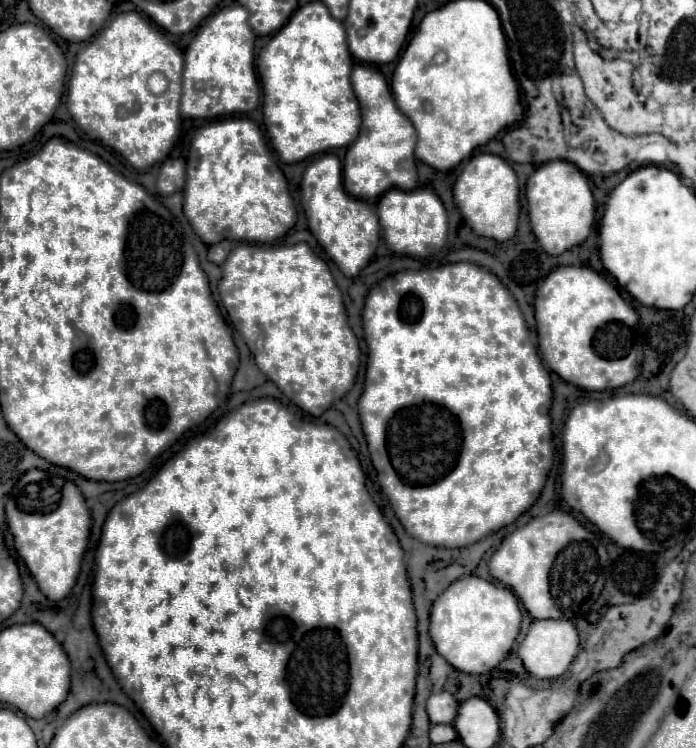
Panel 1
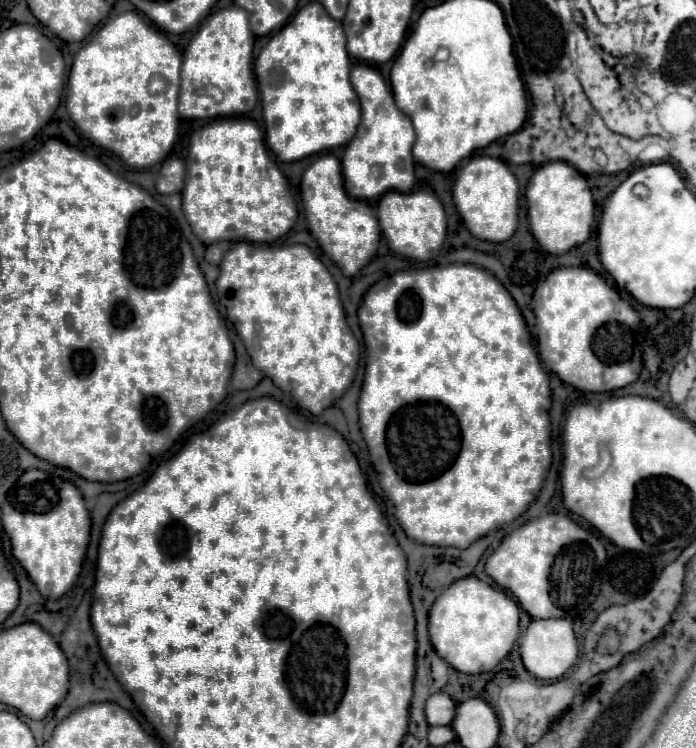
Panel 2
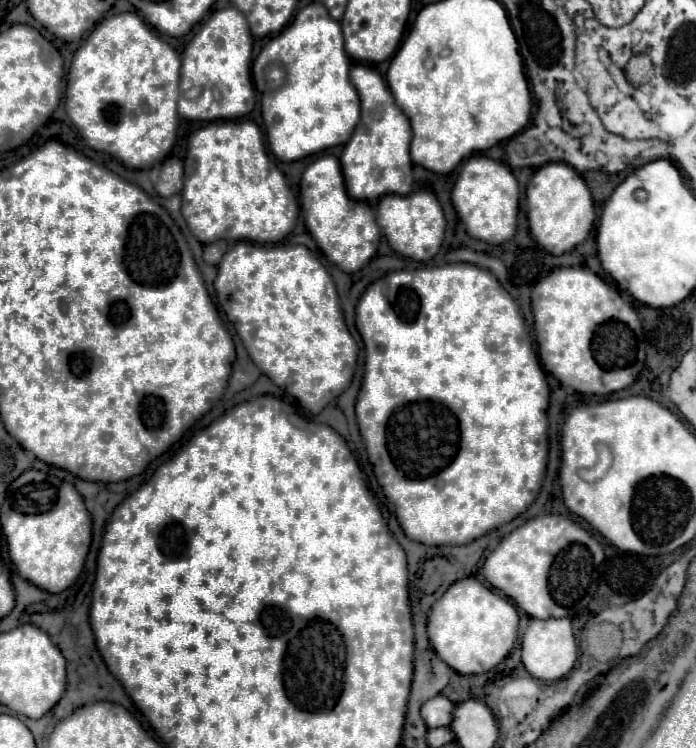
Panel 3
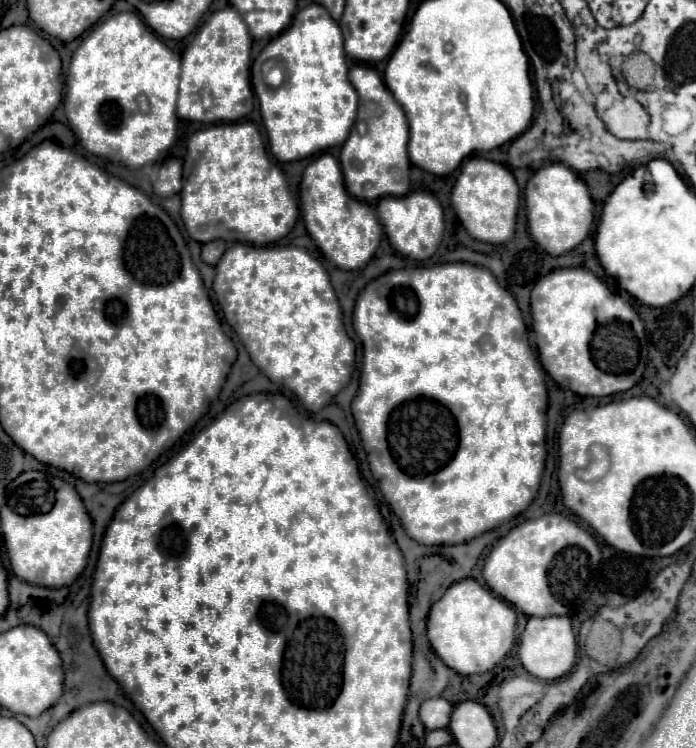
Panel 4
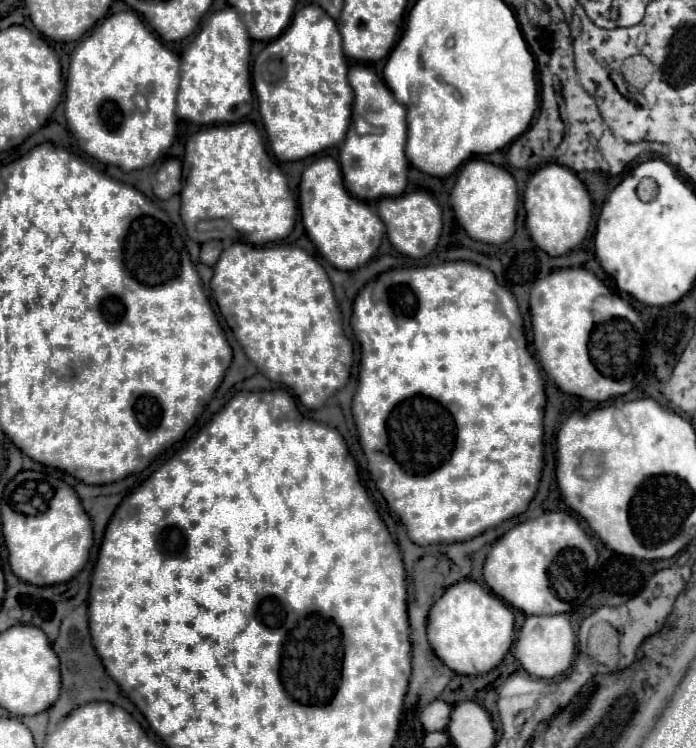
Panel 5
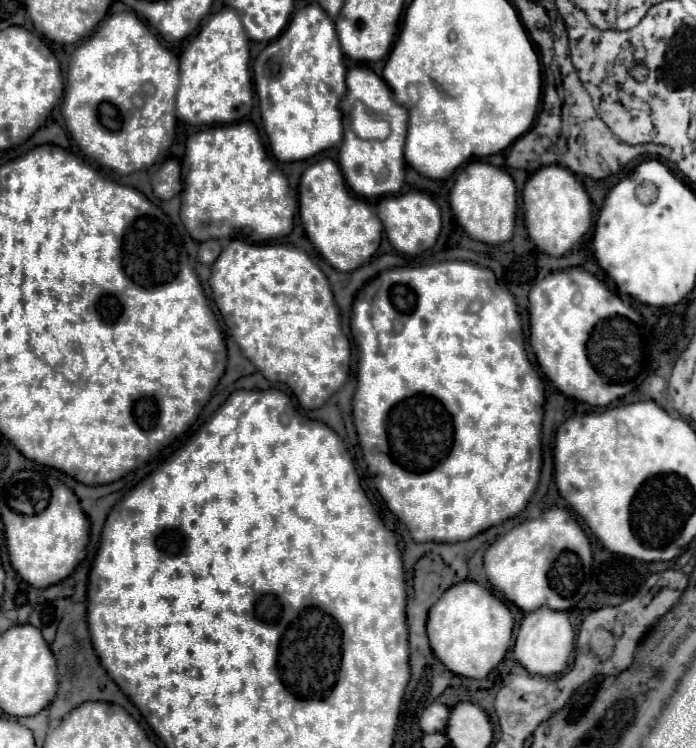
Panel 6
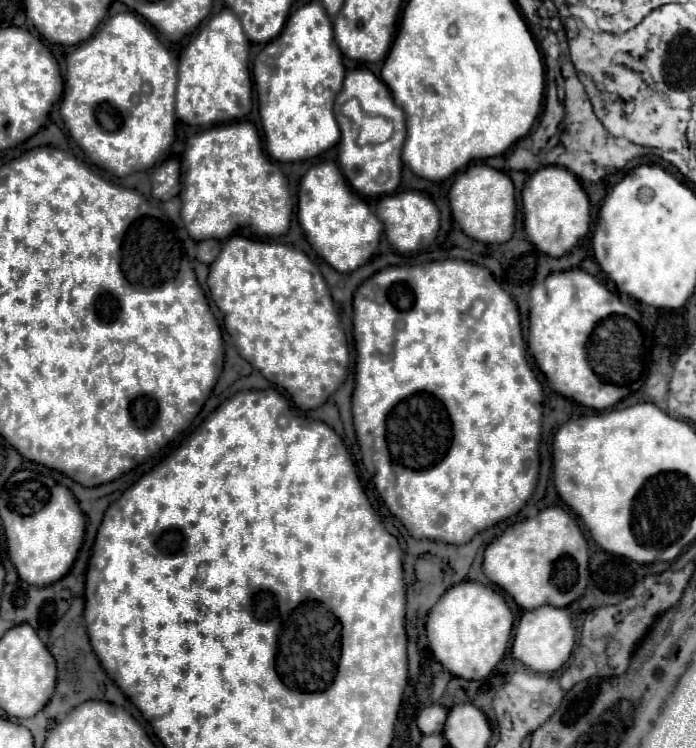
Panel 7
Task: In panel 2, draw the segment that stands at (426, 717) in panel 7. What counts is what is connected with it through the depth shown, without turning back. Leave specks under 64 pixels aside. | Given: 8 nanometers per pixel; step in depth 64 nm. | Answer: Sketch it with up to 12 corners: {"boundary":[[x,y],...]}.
{"boundary":[[448,694],[426,700],[424,714],[430,726],[448,726],[456,710]]}

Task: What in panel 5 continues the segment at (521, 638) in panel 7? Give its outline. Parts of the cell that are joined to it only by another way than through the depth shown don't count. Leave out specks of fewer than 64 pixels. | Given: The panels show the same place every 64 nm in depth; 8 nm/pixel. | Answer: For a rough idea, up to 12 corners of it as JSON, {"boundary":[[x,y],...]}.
{"boundary":[[566,614],[526,616],[514,658],[538,678],[574,660]]}

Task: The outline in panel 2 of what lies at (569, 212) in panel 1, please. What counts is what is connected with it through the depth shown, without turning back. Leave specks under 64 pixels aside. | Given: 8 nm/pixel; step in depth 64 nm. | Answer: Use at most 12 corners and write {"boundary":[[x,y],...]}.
{"boundary":[[548,162],[526,186],[530,230],[552,256],[590,236],[584,176]]}

